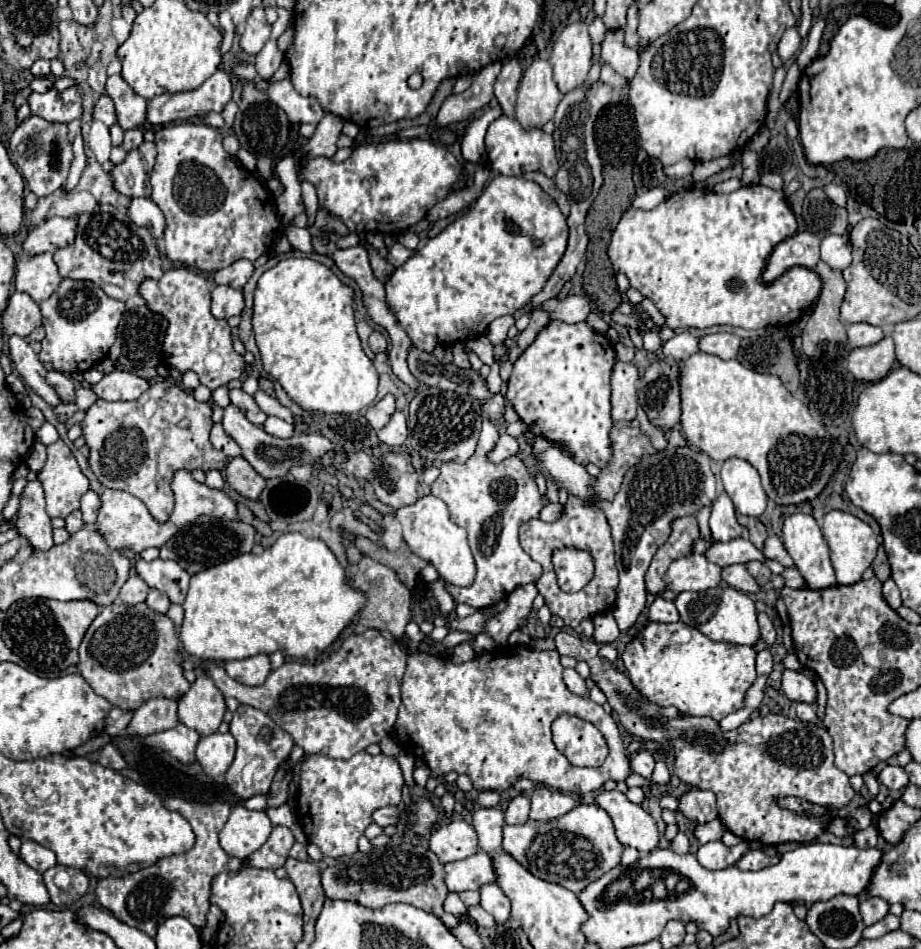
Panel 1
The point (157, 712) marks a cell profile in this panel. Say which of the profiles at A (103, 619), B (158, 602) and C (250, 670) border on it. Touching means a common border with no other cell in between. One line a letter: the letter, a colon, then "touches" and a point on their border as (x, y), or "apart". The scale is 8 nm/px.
A: touches (155, 697)
B: apart
C: apart

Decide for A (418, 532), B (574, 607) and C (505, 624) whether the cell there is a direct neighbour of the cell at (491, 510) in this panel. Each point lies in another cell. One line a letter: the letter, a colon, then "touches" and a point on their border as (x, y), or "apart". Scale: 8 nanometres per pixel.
A: touches (466, 538)
B: touches (526, 551)
C: touches (520, 585)

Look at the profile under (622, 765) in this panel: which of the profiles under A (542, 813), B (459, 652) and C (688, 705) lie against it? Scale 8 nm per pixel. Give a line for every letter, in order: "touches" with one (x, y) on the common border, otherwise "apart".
A: touches (556, 789)
B: touches (459, 662)
C: apart

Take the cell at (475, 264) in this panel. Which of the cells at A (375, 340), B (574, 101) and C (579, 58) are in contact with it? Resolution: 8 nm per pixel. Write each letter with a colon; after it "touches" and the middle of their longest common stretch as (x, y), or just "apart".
A: apart
B: touches (553, 268)
C: apart

